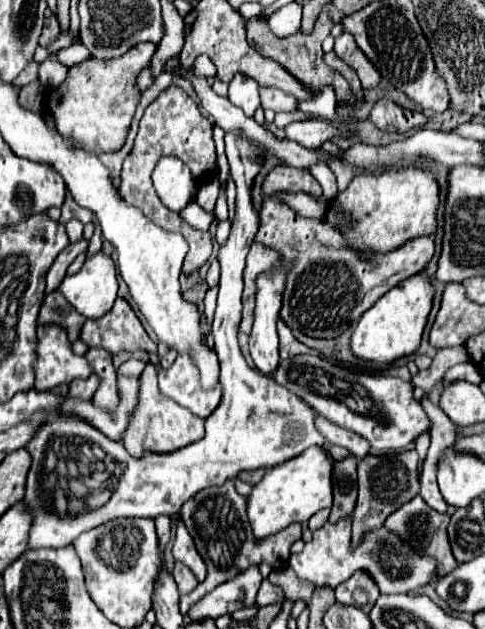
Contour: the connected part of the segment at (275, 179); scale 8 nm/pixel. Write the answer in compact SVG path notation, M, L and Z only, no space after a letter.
M278 164L264 178L264 192L266 192L266 196L272 196L282 190L286 190L286 192L304 190L312 196L318 196L318 198L322 196L322 188L320 188L318 180L310 174L310 170L300 170L294 166Z

